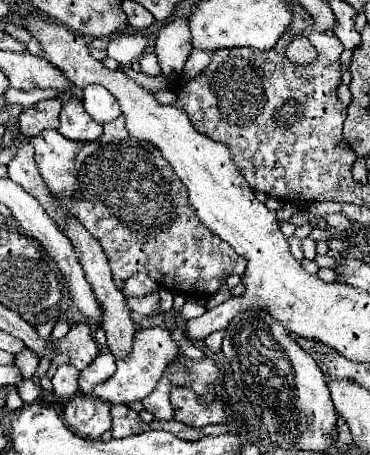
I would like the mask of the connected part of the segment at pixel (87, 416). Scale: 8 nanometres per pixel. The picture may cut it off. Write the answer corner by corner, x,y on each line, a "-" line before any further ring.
75,394
65,404
65,420
83,438
99,438
103,432
111,430
111,404
91,396

